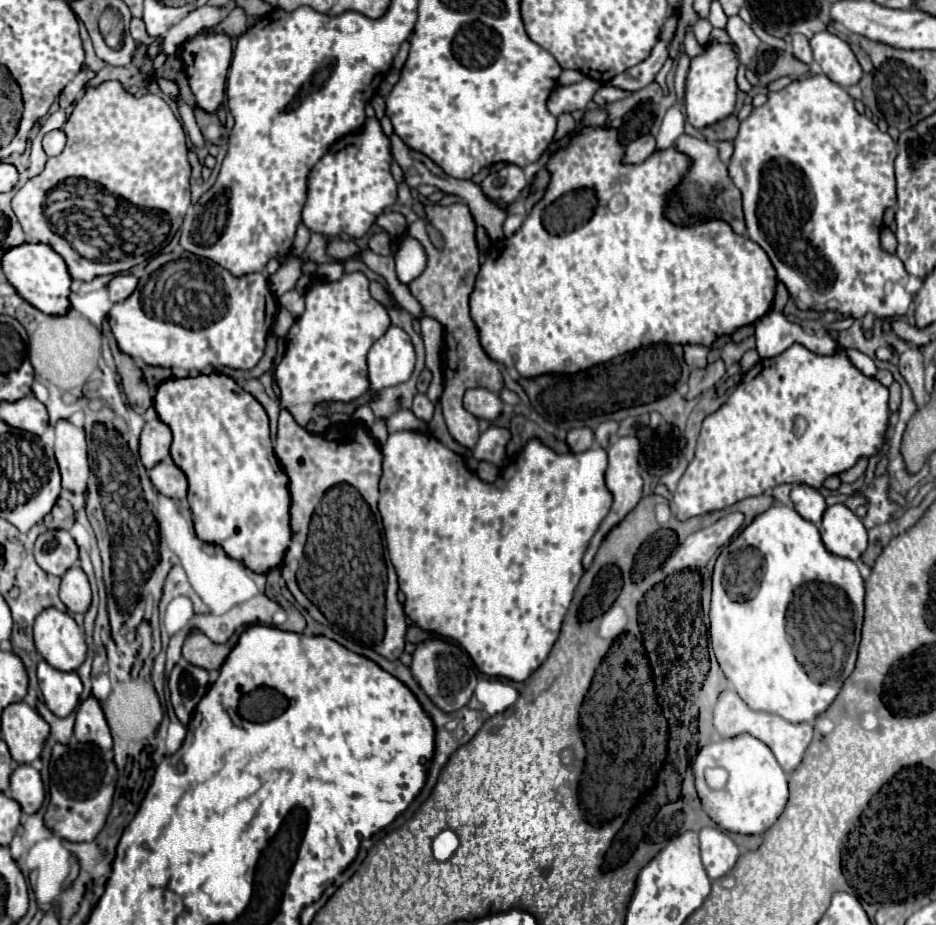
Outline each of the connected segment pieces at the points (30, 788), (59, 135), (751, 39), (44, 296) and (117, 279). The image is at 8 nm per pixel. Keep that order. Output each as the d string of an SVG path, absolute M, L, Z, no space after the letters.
M21 764L11 774L11 798L19 802L25 814L35 814L41 808L45 800L45 790L41 774L33 766Z
M53 130L43 138L43 150L47 156L57 156L65 146L65 134L61 130Z
M731 16L729 24L727 24L727 34L731 36L731 40L739 46L741 52L741 62L747 66L747 62L755 56L757 46L761 44L761 40L757 38L757 34L751 30L749 24L745 24L739 16Z
M25 242L17 248L9 248L9 252L5 252L5 256L1 258L1 266L9 284L13 284L13 288L21 294L21 298L25 298L31 306L35 306L37 310L45 314L67 312L69 308L67 296L69 296L71 278L69 278L65 260L61 260L61 256L57 256L57 252L53 252L51 246Z
M115 274L111 278L111 282L107 284L107 290L109 290L109 300L111 302L119 302L119 300L125 300L137 286L137 278L131 276L131 274Z

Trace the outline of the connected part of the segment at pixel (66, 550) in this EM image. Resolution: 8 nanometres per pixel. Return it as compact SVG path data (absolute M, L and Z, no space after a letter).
M67 530L43 532L35 542L35 560L45 572L63 576L79 560L79 548Z

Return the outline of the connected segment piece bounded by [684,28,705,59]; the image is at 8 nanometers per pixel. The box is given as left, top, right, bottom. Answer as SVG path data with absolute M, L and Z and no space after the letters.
M689 28L689 30L687 30L684 42L685 51L690 59L699 56L699 54L703 54L703 52L705 52L705 50L703 50L703 47L701 47L696 41L694 33L692 32L694 32L693 28Z

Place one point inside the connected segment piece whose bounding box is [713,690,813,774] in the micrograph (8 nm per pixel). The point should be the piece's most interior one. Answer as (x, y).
(788, 742)

